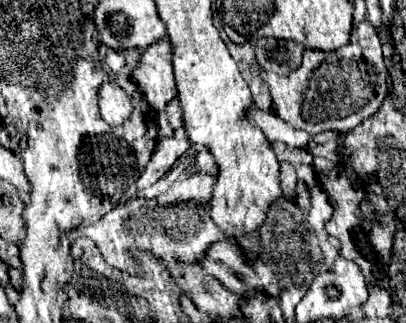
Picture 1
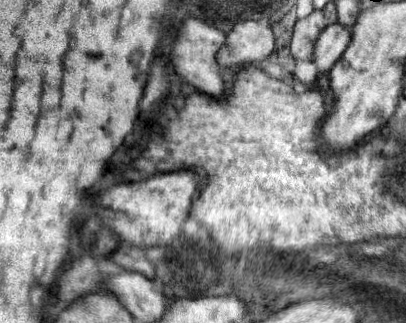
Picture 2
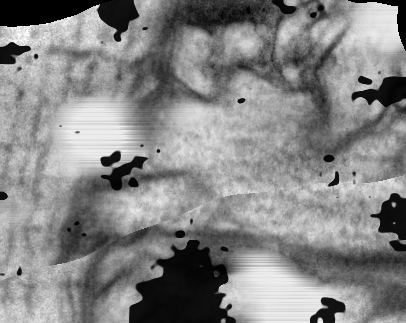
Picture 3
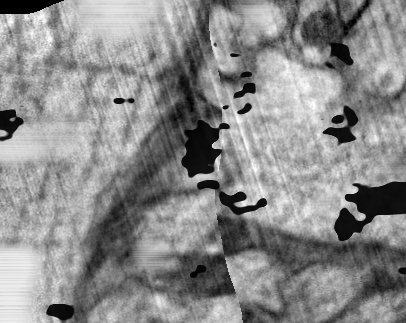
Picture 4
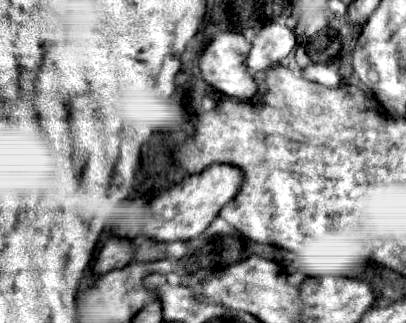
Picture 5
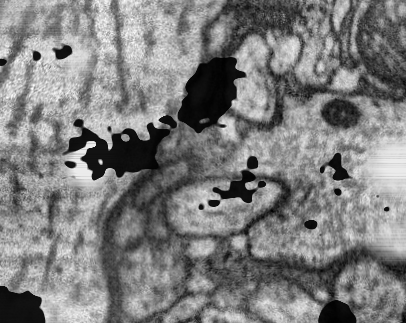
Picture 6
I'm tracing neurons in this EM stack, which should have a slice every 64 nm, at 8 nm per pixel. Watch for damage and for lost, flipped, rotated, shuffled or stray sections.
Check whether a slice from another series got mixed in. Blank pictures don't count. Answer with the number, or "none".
1

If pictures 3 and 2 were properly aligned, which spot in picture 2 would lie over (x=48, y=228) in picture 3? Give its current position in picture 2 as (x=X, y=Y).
(x=64, y=225)

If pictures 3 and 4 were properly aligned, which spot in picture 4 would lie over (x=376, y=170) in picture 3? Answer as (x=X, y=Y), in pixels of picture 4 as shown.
(x=395, y=147)

